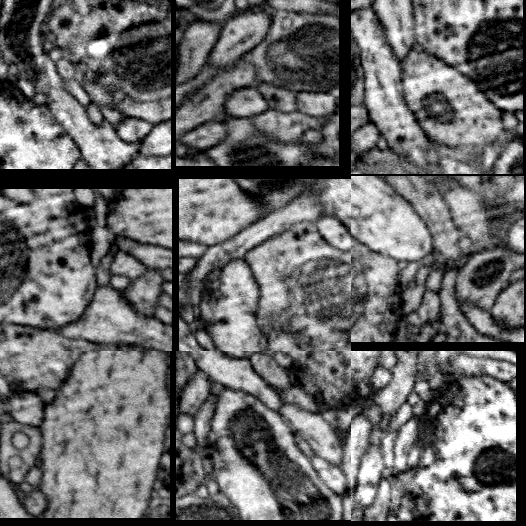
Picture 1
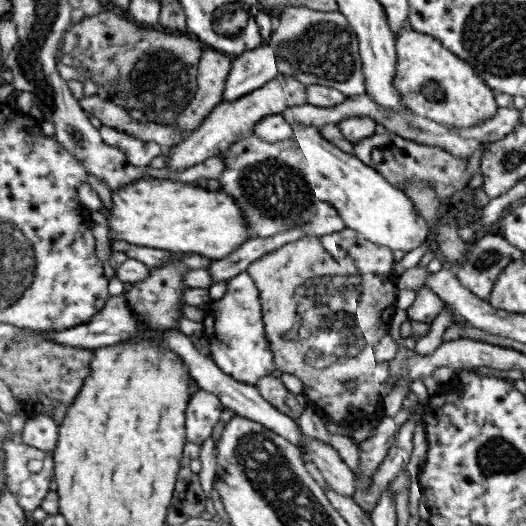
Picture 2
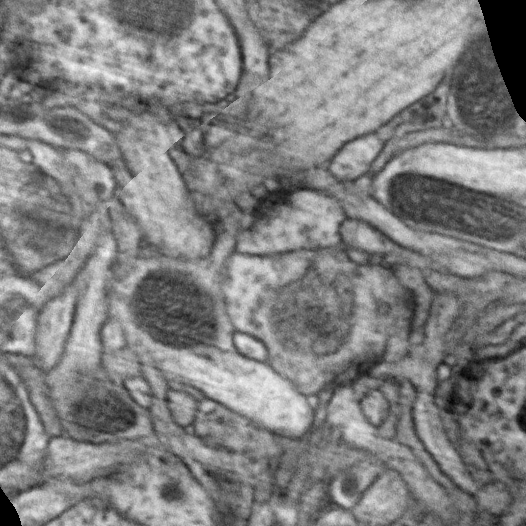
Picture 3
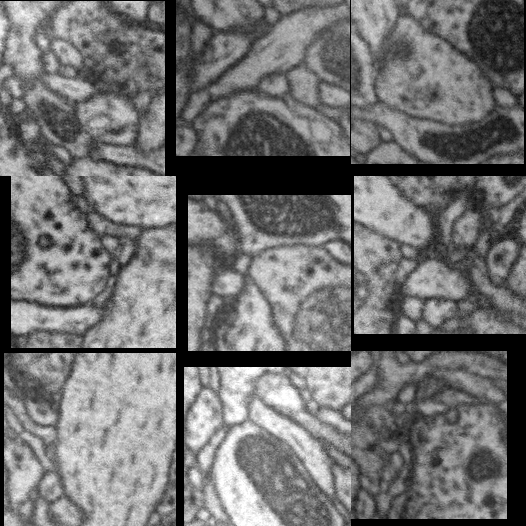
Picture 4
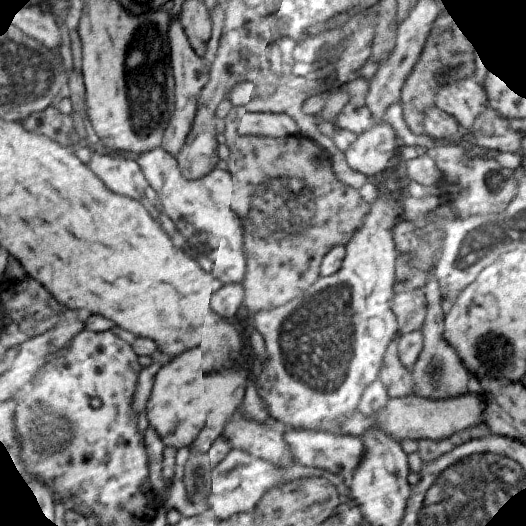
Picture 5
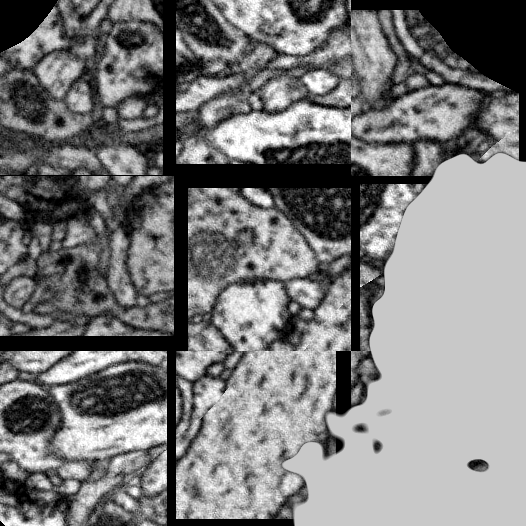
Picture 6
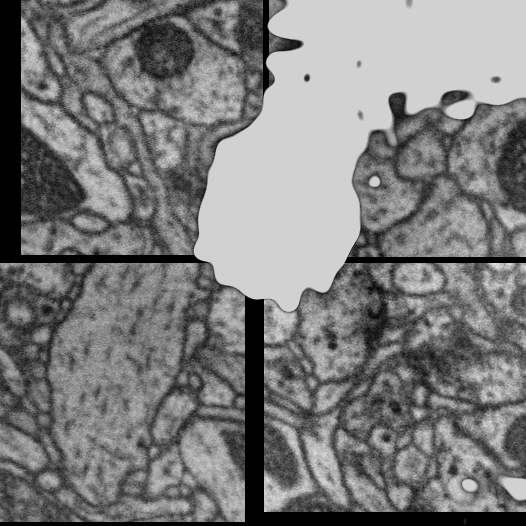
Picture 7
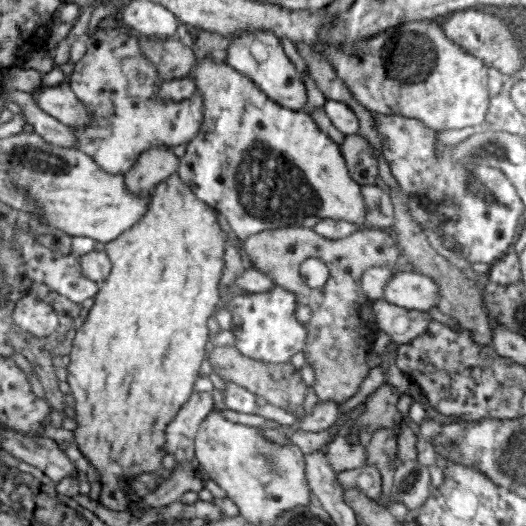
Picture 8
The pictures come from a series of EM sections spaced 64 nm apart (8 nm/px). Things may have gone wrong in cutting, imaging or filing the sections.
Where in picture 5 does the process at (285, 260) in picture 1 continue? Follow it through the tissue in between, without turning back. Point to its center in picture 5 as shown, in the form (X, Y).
(284, 188)

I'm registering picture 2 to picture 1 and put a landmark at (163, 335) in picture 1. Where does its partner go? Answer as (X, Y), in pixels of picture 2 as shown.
(173, 339)

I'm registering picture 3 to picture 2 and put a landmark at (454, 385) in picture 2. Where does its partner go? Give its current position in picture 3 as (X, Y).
(455, 404)

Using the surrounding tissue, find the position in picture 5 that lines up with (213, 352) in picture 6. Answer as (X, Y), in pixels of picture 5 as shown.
(165, 186)

